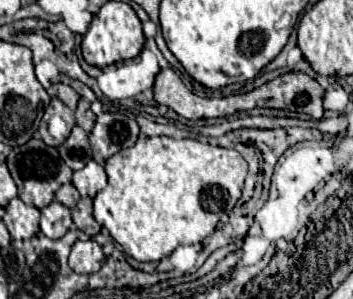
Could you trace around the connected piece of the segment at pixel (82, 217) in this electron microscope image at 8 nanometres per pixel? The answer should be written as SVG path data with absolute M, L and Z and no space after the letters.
M87 196L87 198L81 198L77 202L77 206L71 210L73 212L73 222L79 230L83 230L85 234L89 234L91 238L95 234L99 234L101 226L97 224L97 220L93 218L93 200Z

